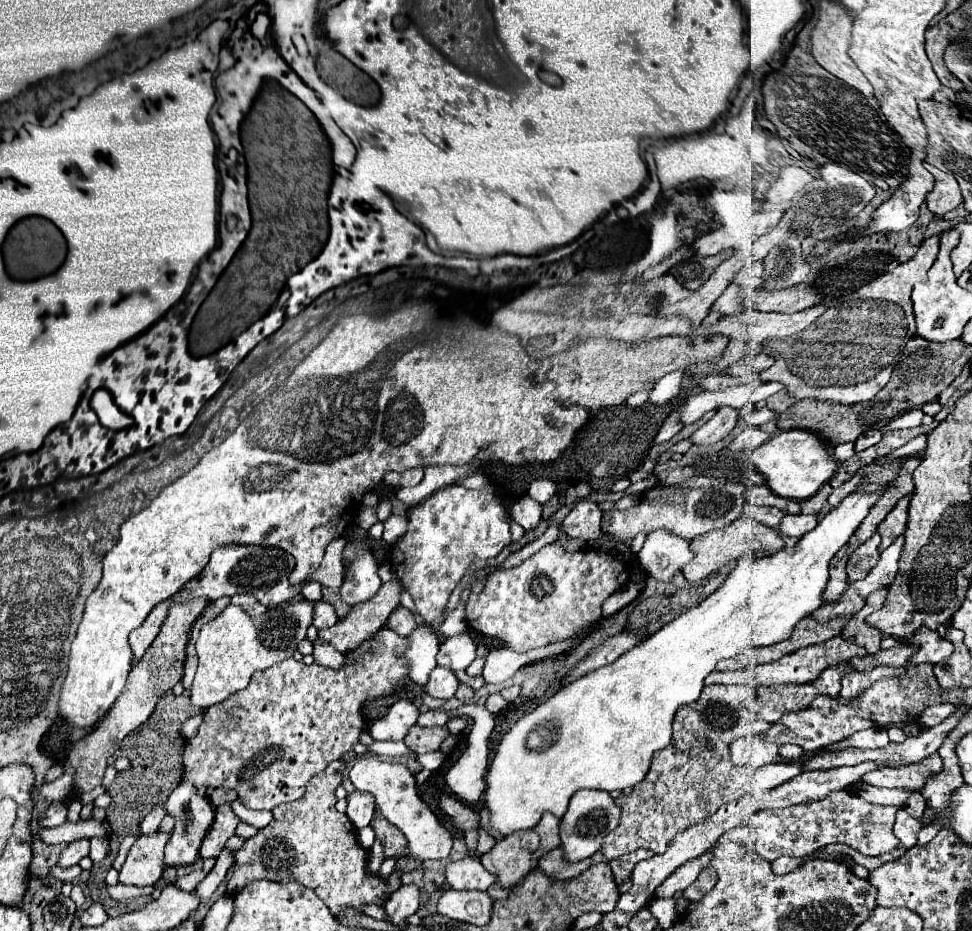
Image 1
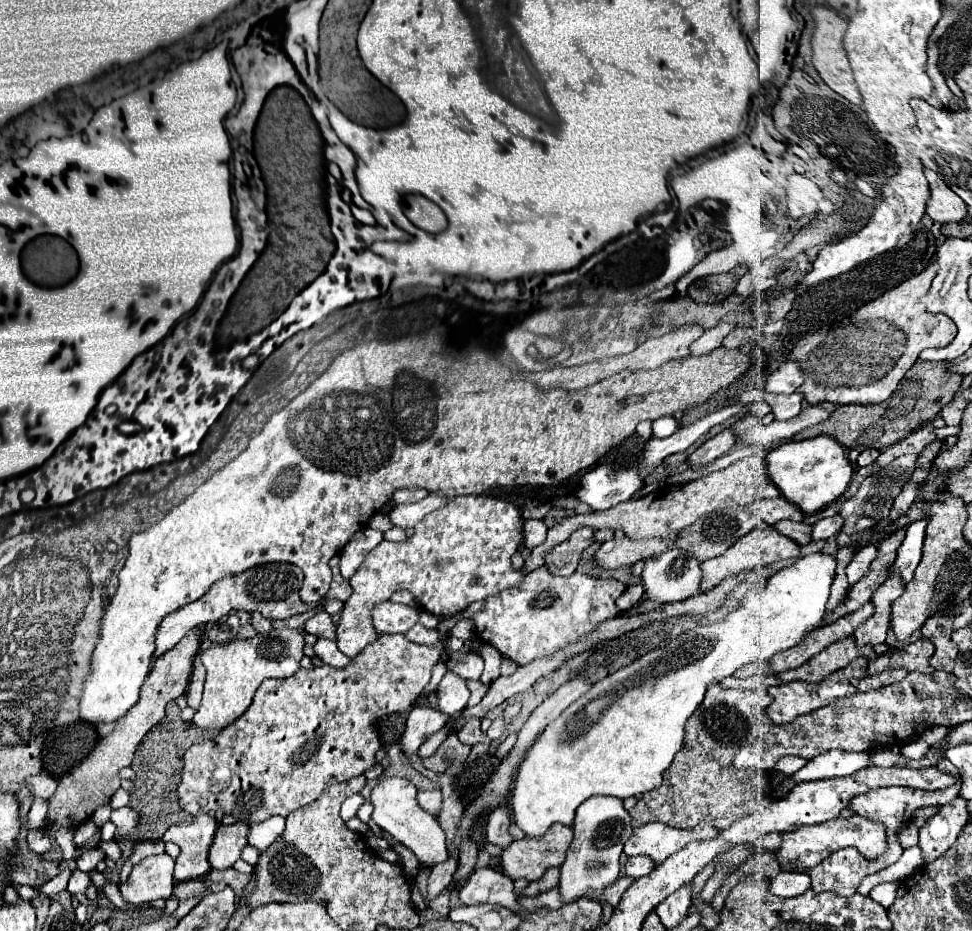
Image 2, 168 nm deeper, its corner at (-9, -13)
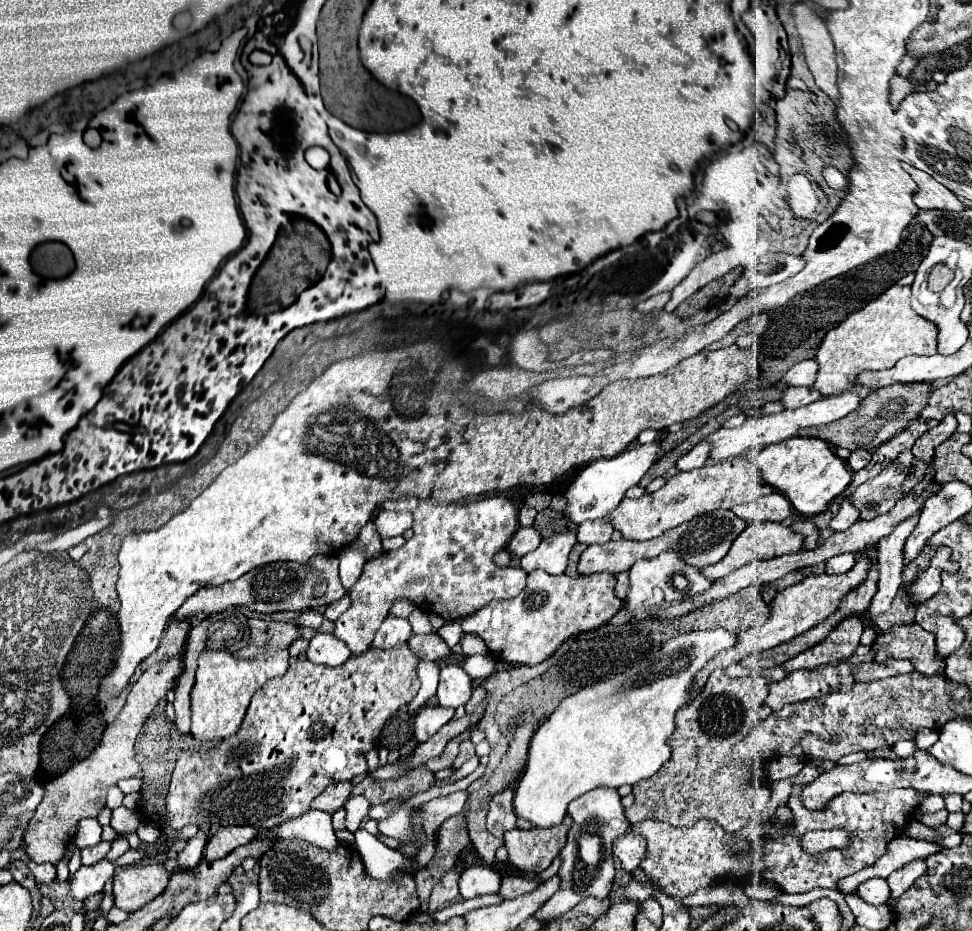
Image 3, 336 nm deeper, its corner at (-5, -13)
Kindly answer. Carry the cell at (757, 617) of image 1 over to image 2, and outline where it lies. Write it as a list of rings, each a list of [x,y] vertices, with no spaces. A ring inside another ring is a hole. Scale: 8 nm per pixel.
[[[811,553],[797,559],[791,567],[777,571],[761,591],[749,591],[739,607],[729,613],[721,623],[697,625],[695,629],[685,631],[669,645],[649,651],[631,665],[619,669],[617,673],[597,681],[589,693],[577,699],[567,707],[547,729],[535,739],[529,747],[523,763],[517,769],[511,789],[511,815],[513,823],[527,837],[541,837],[553,823],[573,825],[577,807],[593,795],[611,795],[619,799],[637,797],[647,791],[661,787],[661,775],[671,765],[675,753],[683,745],[685,721],[701,705],[703,695],[711,683],[723,681],[727,675],[733,675],[739,667],[753,661],[769,661],[775,653],[797,647],[805,637],[821,627],[825,617],[825,605],[829,601],[829,589],[835,579],[837,559],[827,553]],[[613,695],[615,699],[605,707],[597,719],[589,719],[585,713],[587,703]]]

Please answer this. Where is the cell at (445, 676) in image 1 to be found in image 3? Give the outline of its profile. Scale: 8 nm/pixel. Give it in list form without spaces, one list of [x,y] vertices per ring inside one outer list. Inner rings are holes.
[[[445,665],[439,673],[437,699],[441,707],[465,705],[471,697],[471,677],[459,665]]]

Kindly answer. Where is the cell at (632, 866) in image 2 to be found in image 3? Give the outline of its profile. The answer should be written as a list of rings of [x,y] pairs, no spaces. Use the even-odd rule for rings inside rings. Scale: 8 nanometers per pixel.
[[[627,831],[625,835],[613,841],[613,855],[619,857],[623,869],[629,873],[637,869],[641,859],[645,857],[645,839],[641,835]]]

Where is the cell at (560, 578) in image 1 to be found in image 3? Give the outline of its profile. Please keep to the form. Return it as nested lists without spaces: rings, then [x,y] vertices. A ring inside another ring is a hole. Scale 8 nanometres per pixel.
[[[537,569],[527,575],[527,587],[515,599],[493,601],[459,623],[465,633],[479,635],[489,651],[501,661],[511,665],[537,665],[551,657],[571,635],[597,629],[607,623],[621,605],[623,601],[615,595],[615,577],[611,573],[553,577]]]

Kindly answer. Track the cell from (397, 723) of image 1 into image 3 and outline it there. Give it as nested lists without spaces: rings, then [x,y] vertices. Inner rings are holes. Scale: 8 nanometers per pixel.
[[[421,707],[417,717],[415,717],[415,739],[427,741],[431,739],[445,723],[453,719],[455,709],[445,709],[445,707]]]

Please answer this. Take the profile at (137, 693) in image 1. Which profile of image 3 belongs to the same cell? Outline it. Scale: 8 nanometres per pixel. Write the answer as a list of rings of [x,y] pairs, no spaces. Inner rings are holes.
[[[175,657],[165,663],[155,663],[143,675],[135,681],[125,707],[117,715],[113,723],[107,725],[101,743],[97,749],[83,761],[77,761],[71,765],[63,775],[55,777],[45,785],[45,795],[41,805],[37,807],[35,815],[31,817],[25,833],[23,833],[23,843],[25,843],[25,853],[33,863],[59,863],[62,855],[65,855],[75,831],[77,823],[85,817],[97,817],[99,811],[105,807],[105,797],[107,789],[111,785],[117,785],[119,779],[125,777],[135,777],[141,767],[135,761],[135,739],[153,711],[153,707],[165,699],[165,693],[175,687],[175,679],[181,673],[181,657]],[[39,855],[56,855],[55,857],[40,857]]]

